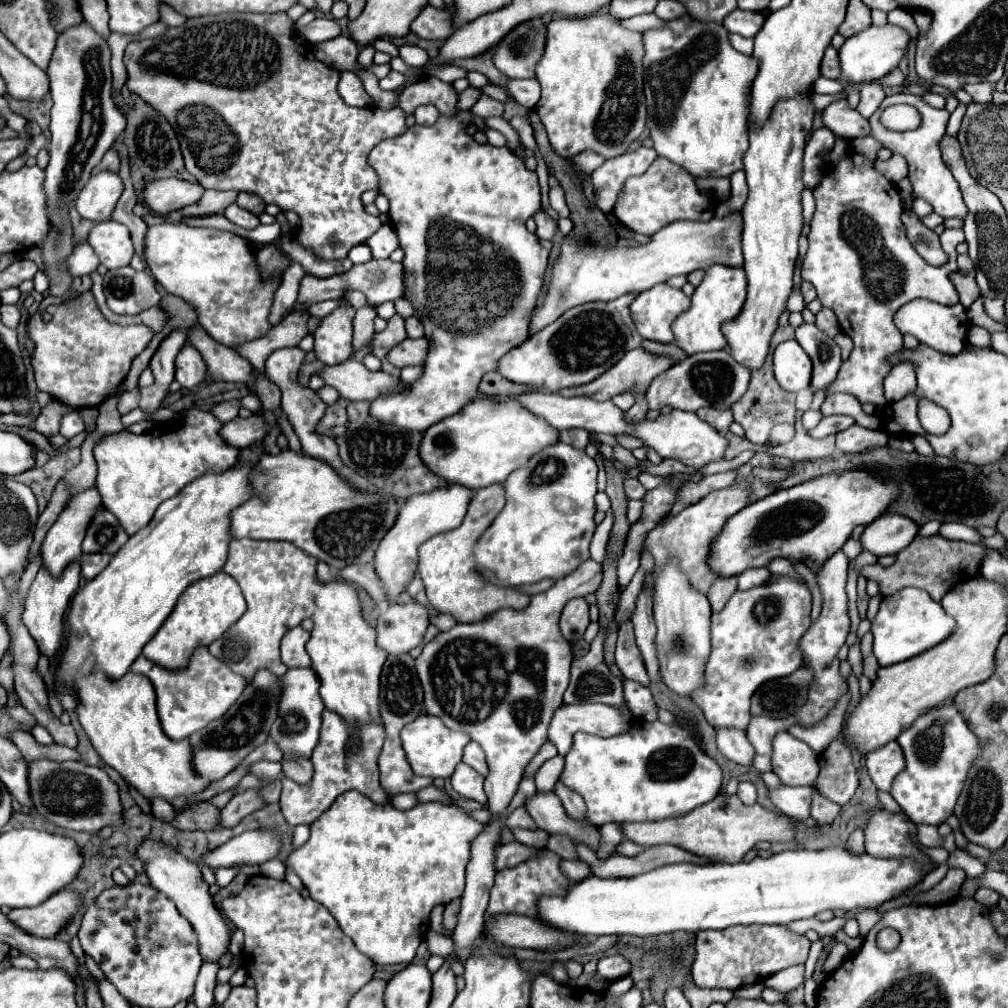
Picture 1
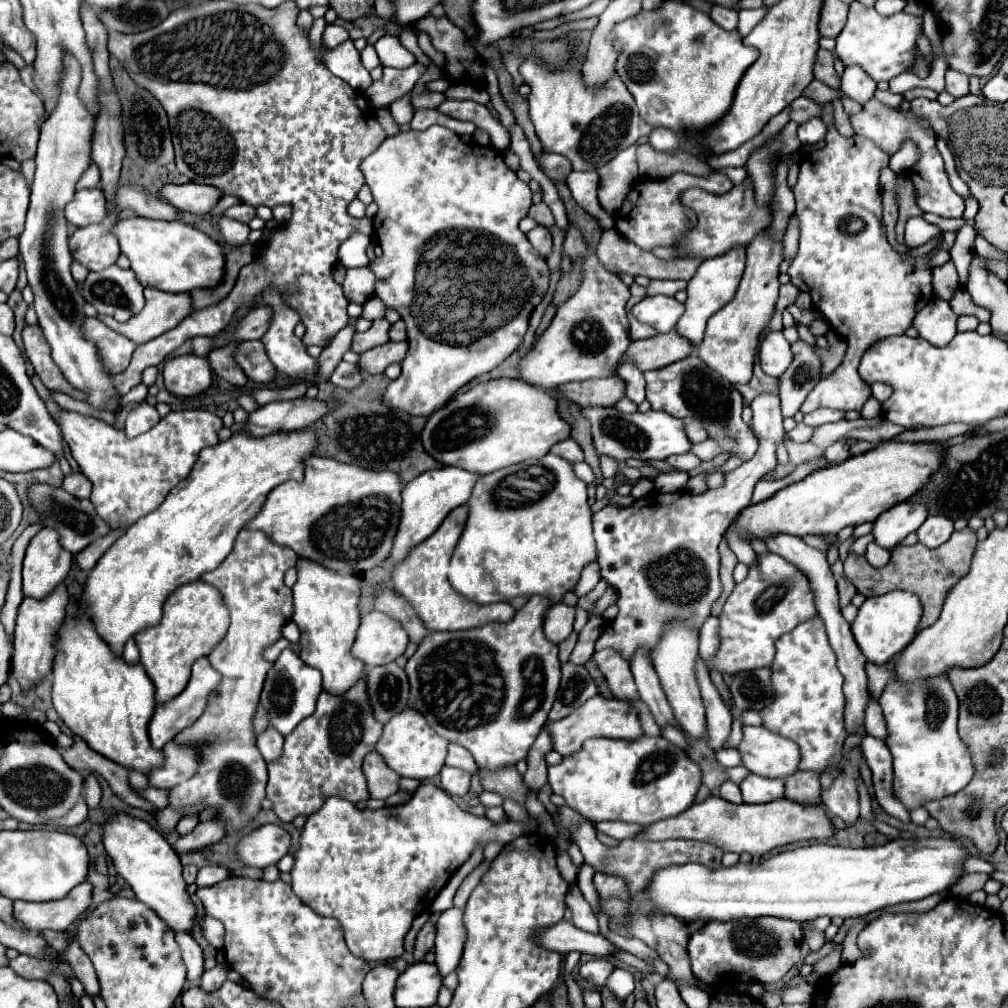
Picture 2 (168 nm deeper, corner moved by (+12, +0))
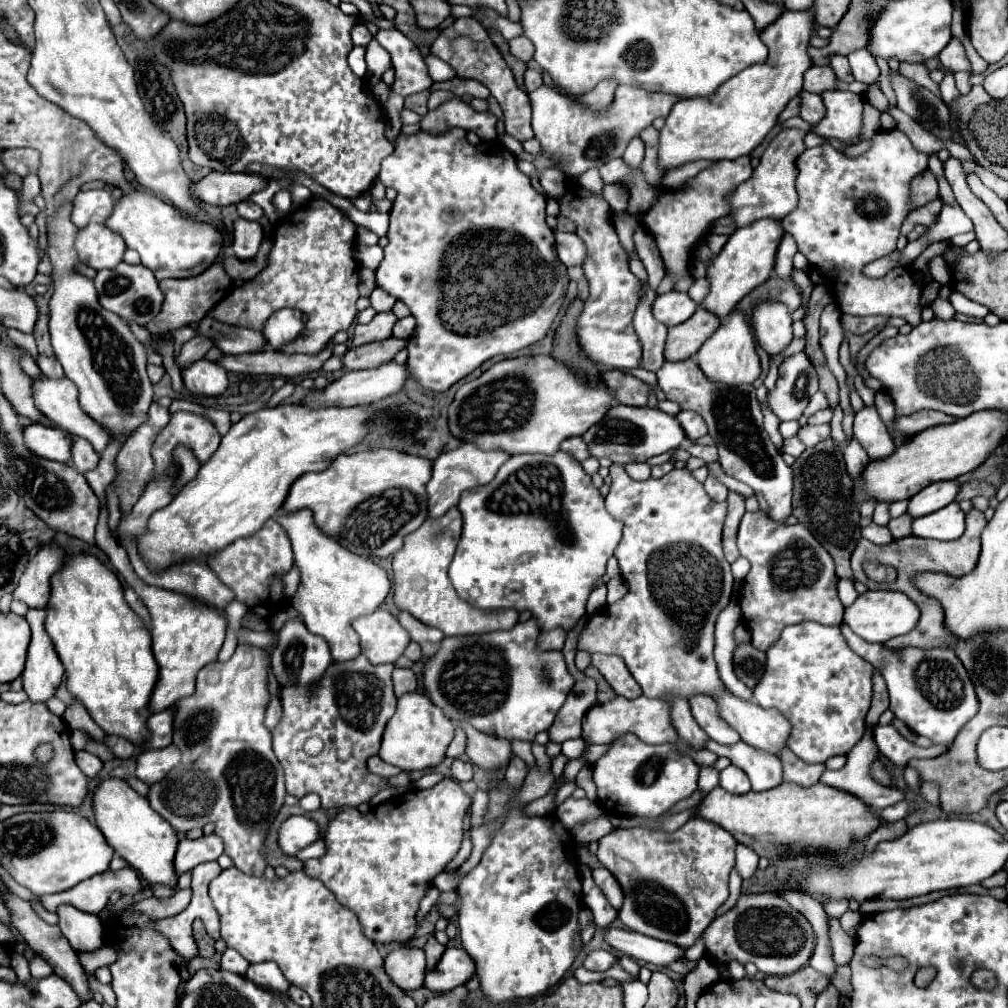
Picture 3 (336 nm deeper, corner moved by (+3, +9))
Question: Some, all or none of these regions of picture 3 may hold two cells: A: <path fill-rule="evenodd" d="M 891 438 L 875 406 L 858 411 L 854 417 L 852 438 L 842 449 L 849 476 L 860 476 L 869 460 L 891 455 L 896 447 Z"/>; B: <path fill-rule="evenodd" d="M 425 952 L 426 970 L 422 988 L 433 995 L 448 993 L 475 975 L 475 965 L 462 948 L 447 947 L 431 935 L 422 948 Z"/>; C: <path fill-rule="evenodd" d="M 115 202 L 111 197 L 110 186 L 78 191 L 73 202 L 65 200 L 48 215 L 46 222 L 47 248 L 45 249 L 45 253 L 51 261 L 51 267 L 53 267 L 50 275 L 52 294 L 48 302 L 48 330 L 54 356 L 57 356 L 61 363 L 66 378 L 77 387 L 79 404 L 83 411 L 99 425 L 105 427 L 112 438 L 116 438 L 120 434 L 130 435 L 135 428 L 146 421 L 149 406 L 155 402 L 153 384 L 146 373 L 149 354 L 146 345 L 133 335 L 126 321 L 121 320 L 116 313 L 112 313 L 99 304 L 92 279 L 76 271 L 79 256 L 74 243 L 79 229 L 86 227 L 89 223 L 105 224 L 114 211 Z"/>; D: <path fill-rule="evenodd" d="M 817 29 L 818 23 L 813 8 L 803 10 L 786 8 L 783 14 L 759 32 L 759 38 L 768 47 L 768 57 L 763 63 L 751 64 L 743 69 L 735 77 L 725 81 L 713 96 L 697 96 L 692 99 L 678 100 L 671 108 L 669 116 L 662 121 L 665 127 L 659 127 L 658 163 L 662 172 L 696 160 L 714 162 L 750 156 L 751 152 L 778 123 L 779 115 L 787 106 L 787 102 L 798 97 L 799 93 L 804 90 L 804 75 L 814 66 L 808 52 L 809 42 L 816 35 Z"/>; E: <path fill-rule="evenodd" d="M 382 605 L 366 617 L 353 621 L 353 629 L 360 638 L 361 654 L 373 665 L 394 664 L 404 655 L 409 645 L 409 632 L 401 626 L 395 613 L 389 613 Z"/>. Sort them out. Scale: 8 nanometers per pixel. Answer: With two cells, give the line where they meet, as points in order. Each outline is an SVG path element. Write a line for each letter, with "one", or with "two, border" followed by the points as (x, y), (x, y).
A: two, border (852, 437), (864, 448), (869, 459)
B: two, border (446, 946), (433, 967), (426, 969)
C: two, border (72, 202), (70, 220), (78, 229)
D: one
E: one

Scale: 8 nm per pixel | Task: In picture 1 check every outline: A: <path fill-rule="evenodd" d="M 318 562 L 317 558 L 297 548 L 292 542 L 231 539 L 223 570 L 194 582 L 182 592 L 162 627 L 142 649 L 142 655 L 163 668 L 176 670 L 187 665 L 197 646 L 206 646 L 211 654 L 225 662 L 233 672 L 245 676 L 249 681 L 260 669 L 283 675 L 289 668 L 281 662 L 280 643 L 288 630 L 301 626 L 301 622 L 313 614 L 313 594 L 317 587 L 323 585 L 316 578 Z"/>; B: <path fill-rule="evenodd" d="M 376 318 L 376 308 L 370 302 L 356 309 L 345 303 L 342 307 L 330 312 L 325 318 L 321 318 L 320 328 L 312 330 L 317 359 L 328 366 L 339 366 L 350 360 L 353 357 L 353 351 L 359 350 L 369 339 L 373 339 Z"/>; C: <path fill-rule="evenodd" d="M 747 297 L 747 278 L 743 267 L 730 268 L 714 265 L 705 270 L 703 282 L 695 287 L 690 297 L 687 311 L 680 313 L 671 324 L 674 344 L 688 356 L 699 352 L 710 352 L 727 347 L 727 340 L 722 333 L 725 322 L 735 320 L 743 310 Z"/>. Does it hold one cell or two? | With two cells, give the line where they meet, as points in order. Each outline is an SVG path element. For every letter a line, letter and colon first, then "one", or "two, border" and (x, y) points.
A: two, border (223, 568), (241, 589), (246, 608), (220, 637), (206, 646)
B: two, border (355, 309), (352, 319), (351, 344), (353, 350)
C: one

